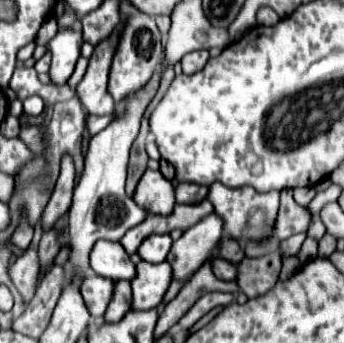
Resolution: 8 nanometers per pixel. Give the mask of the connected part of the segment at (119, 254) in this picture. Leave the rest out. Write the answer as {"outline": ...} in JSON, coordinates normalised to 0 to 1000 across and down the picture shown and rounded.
{"outline":[[[282,703],[265,732],[265,784],[311,813],[392,813],[398,784],[375,749],[375,738],[334,703]]]}

